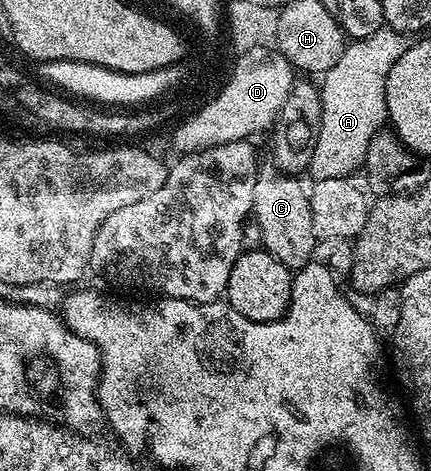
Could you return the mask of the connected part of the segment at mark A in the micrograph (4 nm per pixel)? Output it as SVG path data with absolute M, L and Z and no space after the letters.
M384 25L368 39L349 42L340 59L336 61L336 66L323 74L319 92L322 102L320 128L308 168L308 173L314 181L351 176L357 168L359 170L365 164L367 147L372 135L383 128L388 119L387 99L384 96L386 76L389 68L403 56L407 48L405 36Z

